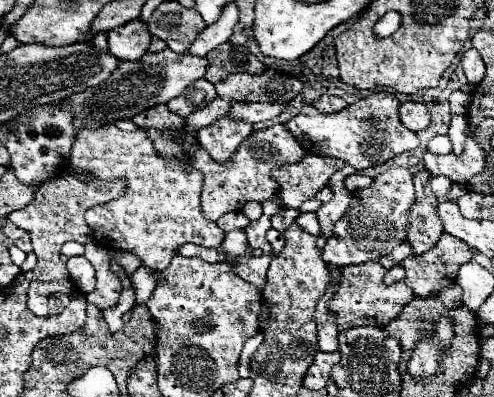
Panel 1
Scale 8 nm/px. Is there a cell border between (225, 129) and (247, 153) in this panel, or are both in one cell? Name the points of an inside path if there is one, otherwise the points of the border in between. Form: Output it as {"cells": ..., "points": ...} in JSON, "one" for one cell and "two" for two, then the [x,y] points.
{"cells":"two","points":[[198,146],[205,148],[216,162],[222,163],[228,160],[240,147],[240,144],[253,132]]}

